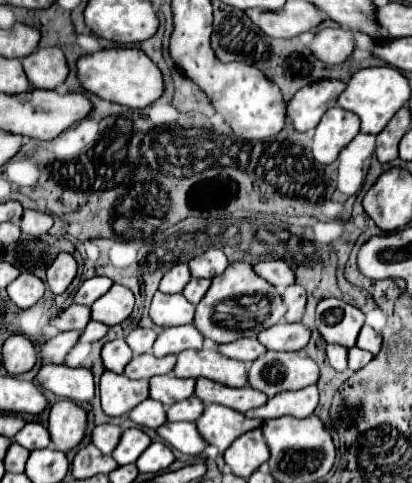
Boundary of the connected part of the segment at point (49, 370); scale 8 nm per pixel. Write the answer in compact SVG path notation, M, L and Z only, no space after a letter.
M45 364L41 366L37 380L45 390L51 390L53 394L61 398L69 398L73 402L89 402L93 400L93 394L95 394L93 374L87 368Z

